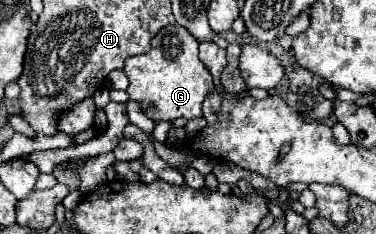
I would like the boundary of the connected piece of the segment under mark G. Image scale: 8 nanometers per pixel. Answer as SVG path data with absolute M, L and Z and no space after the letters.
M179 24L161 28L153 40L151 50L143 56L131 56L125 60L125 74L129 78L127 94L143 106L143 112L155 122L177 118L199 118L201 104L213 86L213 78L197 56L199 40Z

